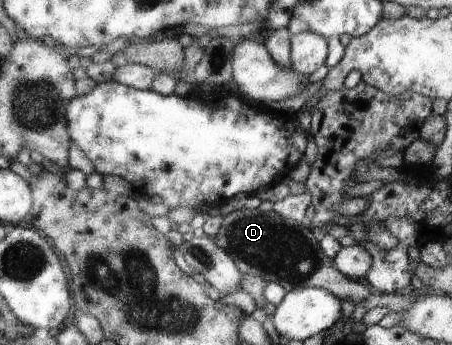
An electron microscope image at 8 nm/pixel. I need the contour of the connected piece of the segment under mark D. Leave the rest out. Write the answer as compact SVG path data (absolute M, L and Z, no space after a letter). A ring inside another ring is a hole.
M241 208L222 217L222 224L217 235L213 238L215 243L224 251L225 254L235 262L242 274L255 275L259 279L269 283L281 284L286 291L295 288L323 288L327 289L339 297L339 299L348 299L353 304L361 305L369 297L369 287L361 281L357 281L343 275L338 269L335 269L332 259L327 257L320 248L319 238L307 228L306 224L300 224L296 221L281 217L273 210L262 212L259 208Z

